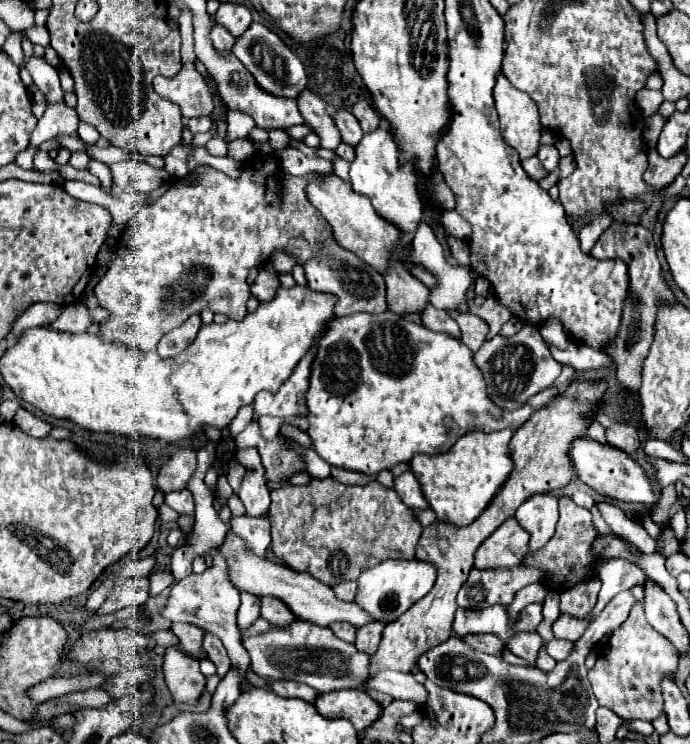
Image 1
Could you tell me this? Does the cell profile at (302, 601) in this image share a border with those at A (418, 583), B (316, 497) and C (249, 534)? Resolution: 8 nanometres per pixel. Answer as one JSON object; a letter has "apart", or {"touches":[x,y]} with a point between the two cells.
{"A":{"touches":[362,610]},"B":{"touches":[307,573]},"C":{"touches":[244,544]}}

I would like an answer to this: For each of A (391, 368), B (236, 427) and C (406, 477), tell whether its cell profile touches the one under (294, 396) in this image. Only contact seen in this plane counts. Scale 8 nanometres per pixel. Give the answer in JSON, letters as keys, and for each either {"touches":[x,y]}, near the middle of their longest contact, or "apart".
{"A":{"touches":[308,382]},"B":{"touches":[253,411]},"C":"apart"}

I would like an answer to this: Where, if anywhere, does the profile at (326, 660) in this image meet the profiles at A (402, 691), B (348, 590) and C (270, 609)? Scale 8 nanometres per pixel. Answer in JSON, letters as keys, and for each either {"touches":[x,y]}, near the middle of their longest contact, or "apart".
{"A":{"touches":[366,681]},"B":"apart","C":{"touches":[273,624]}}

